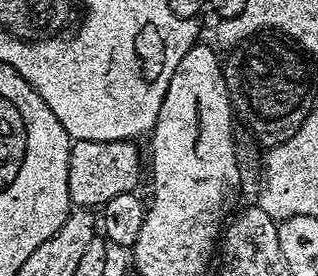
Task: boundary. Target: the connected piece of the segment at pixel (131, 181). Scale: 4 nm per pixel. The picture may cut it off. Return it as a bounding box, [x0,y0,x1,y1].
[69,139,139,209]

